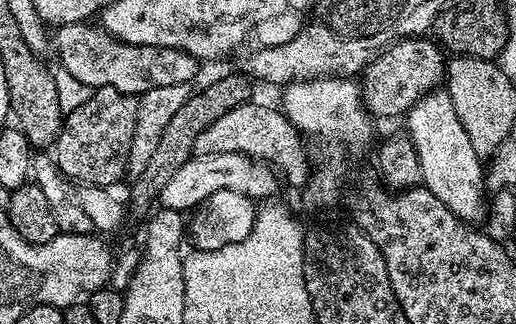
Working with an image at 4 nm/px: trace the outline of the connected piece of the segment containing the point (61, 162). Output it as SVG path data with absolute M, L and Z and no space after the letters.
M94 88L91 98L64 117L55 141L55 159L66 180L81 186L114 187L113 183L127 172L131 142L135 138L137 97L114 88Z

